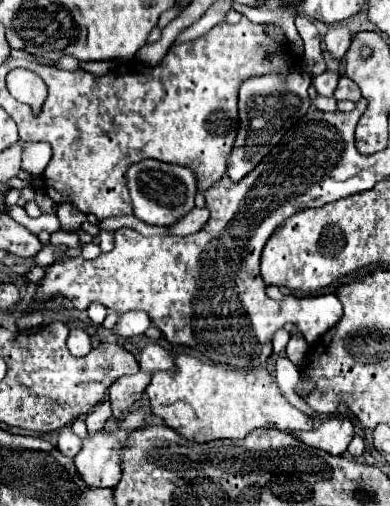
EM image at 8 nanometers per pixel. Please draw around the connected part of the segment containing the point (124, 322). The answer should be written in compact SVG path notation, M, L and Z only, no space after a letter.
M128 312L120 316L116 328L112 328L112 334L120 338L134 338L144 334L148 326L150 326L150 318L146 312Z

